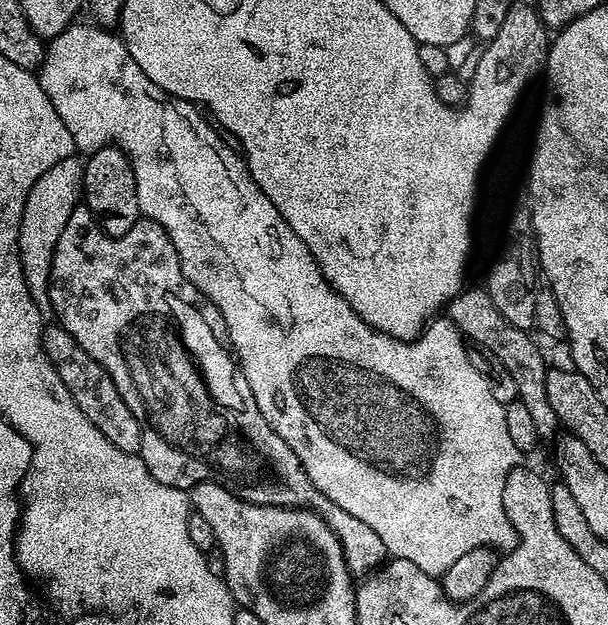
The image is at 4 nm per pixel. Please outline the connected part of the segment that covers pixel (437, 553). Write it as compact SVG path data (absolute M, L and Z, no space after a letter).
M74 21L72 26L59 32L59 36L48 39L45 59L39 67L43 92L47 92L47 100L55 104L59 120L67 124L67 132L71 132L74 147L80 153L82 150L82 155L93 154L104 146L117 146L127 155L135 172L135 196L139 196L142 215L158 222L167 232L167 236L171 236L171 244L175 244L183 276L191 280L191 284L195 284L200 294L211 299L215 308L219 308L225 326L229 329L229 345L235 355L240 377L249 387L249 394L255 400L259 412L263 412L263 420L267 420L267 424L271 424L271 428L275 428L275 432L279 432L279 436L287 440L287 448L291 448L291 452L299 456L299 464L303 464L311 484L315 484L315 488L323 492L327 500L339 504L343 512L351 512L351 516L369 525L378 534L379 540L383 540L386 555L411 560L415 568L434 576L445 574L447 568L451 568L451 564L455 564L459 556L471 552L471 548L492 546L501 552L512 550L517 544L517 533L511 520L507 520L507 512L503 508L503 484L509 473L522 461L523 454L515 448L515 444L511 444L511 435L507 432L505 406L495 400L487 380L483 380L483 376L479 376L479 372L471 368L471 360L460 328L448 316L437 316L417 338L404 342L366 324L357 315L355 308L347 304L344 296L335 292L335 288L323 276L307 244L303 244L303 240L295 236L291 224L283 220L279 208L275 208L275 204L267 200L267 196L251 176L244 157L216 134L218 131L211 125L210 119L187 100L179 100L163 92L159 84L147 80L147 72L143 72L143 68L139 68L139 64L131 60L131 52L127 52L124 40L112 29L81 21Z

